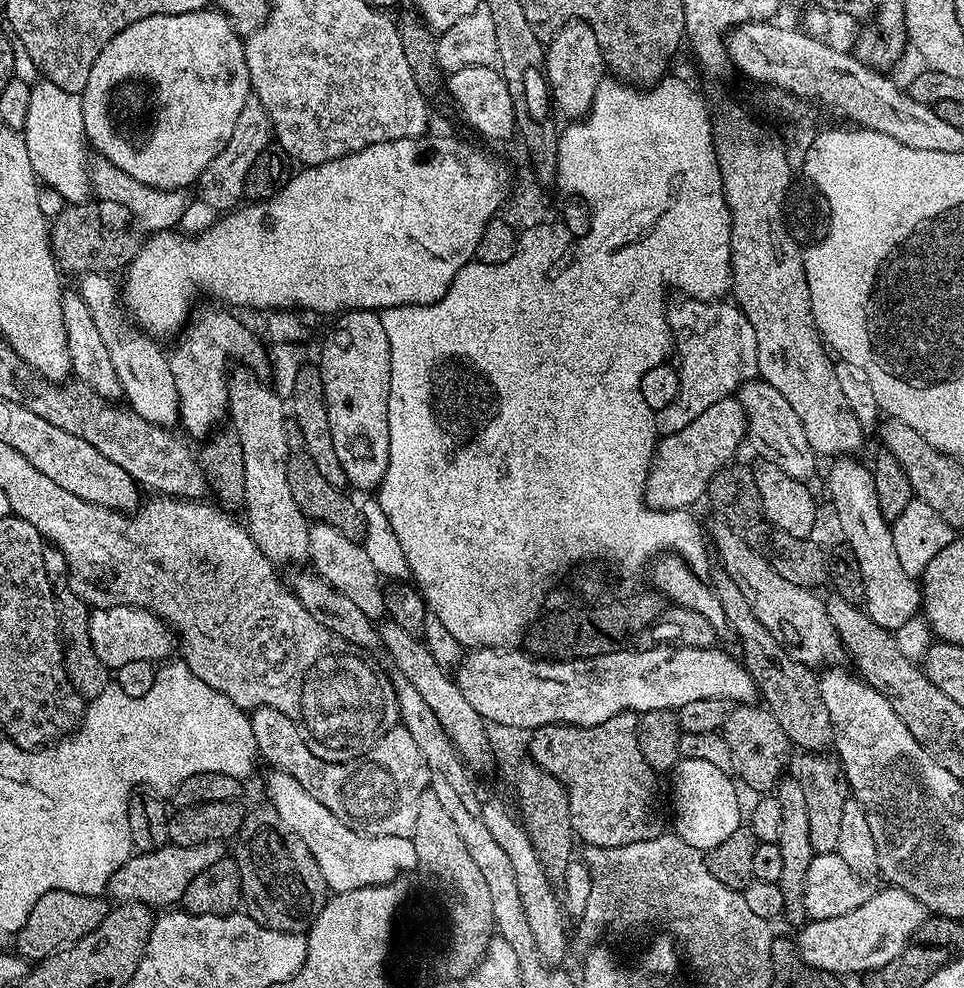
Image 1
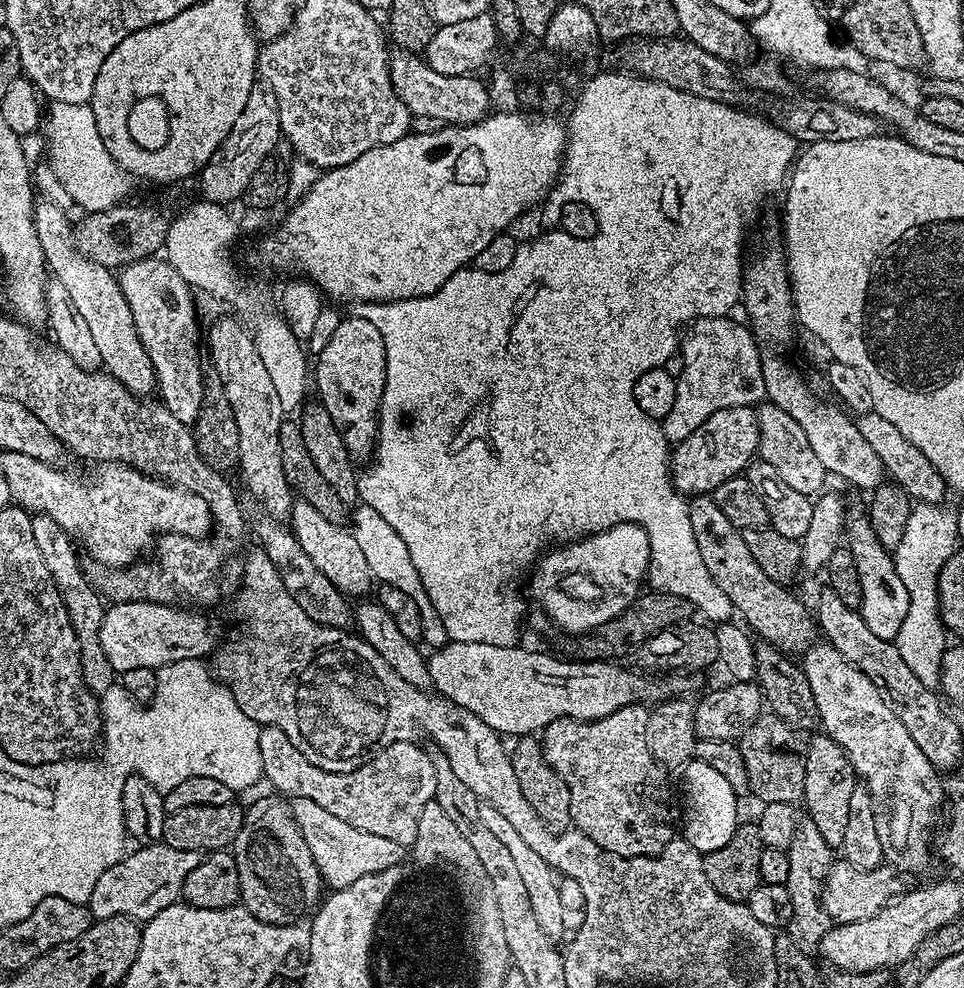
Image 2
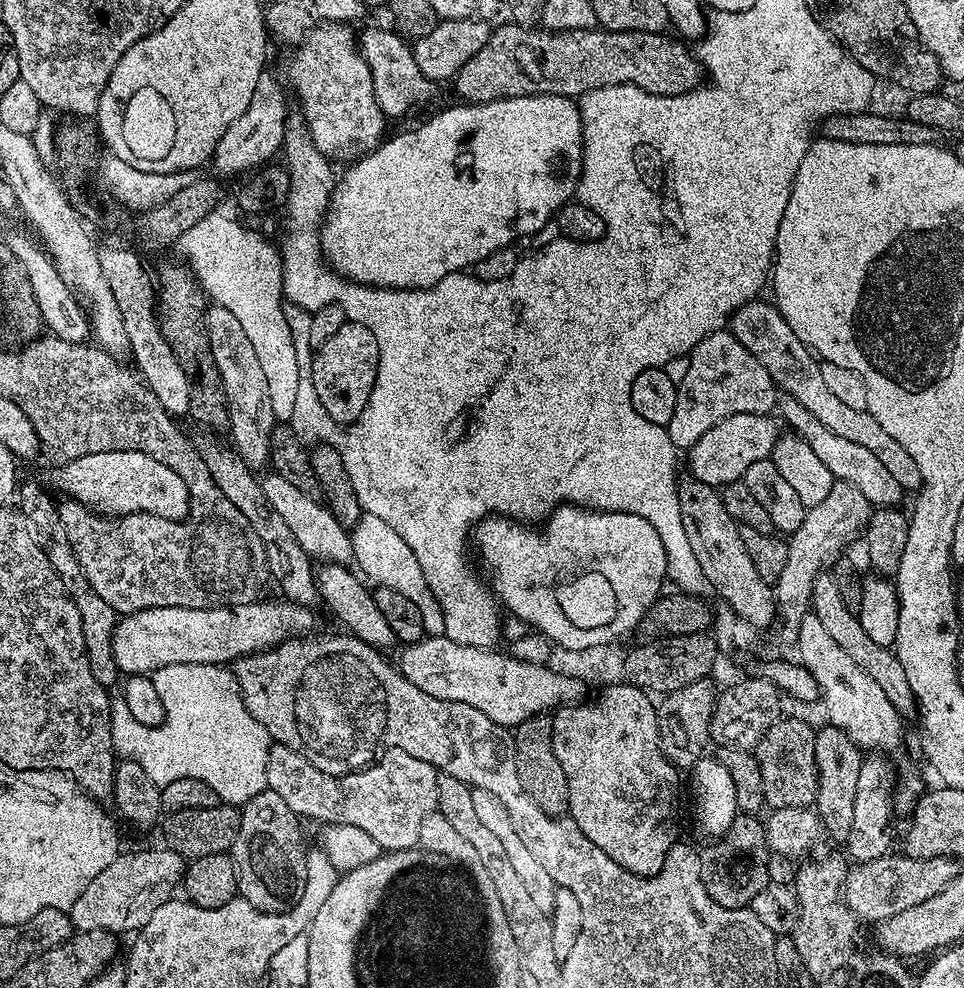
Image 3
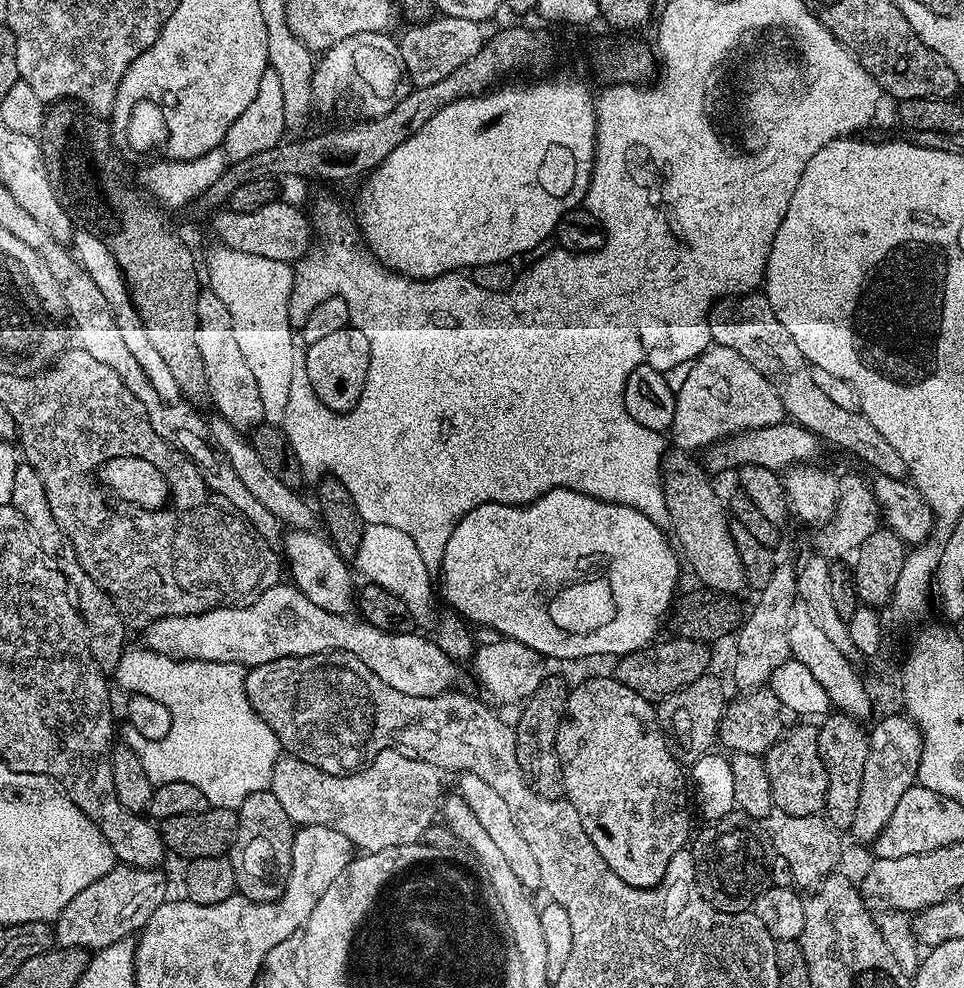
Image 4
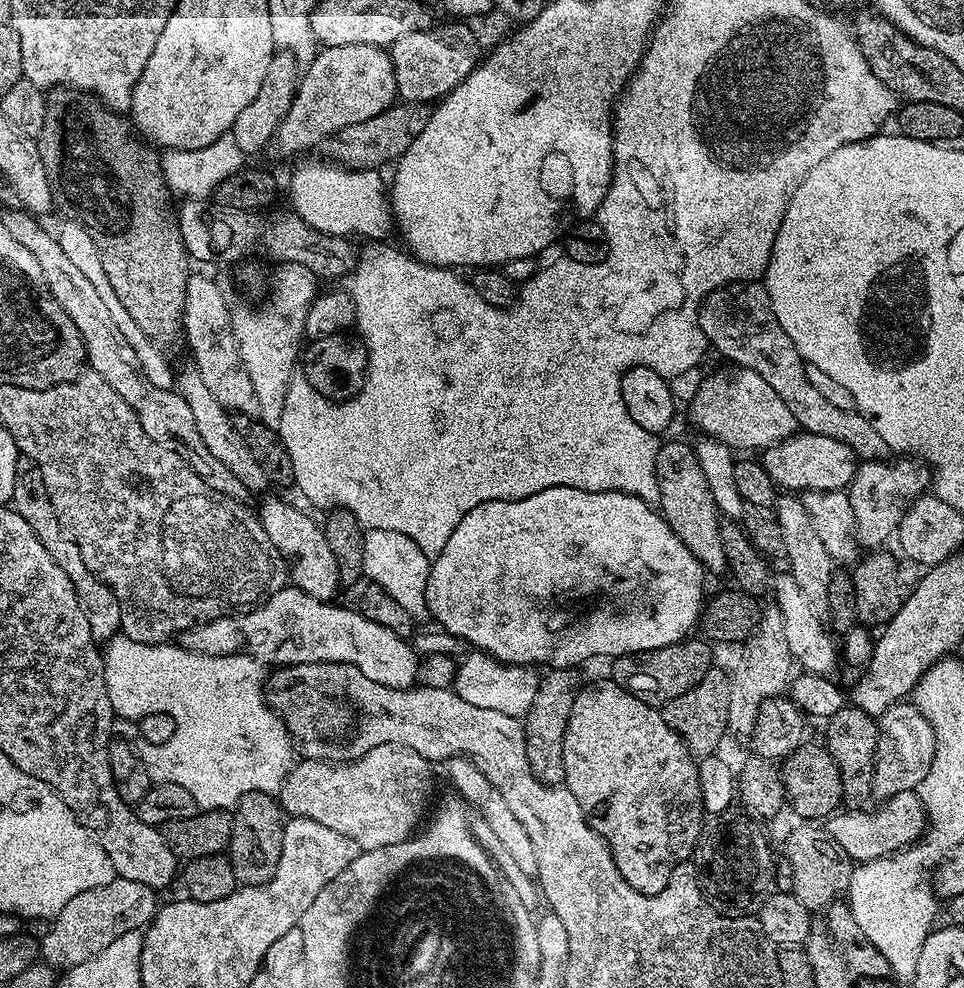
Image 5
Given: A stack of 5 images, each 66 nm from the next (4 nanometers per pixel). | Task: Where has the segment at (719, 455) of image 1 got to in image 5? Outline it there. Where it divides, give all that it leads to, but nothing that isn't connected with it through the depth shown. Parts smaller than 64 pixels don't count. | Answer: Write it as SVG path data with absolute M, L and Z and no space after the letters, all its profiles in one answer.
M797 431L795 436L786 438L774 446L763 449L762 463L766 474L781 489L796 494L806 492L843 492L854 478L858 457L846 442L837 442L822 434Z

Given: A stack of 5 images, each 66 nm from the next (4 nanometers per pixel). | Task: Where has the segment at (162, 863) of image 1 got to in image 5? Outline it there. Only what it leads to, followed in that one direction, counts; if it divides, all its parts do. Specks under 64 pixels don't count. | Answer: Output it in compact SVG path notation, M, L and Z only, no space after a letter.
M114 879L106 886L94 886L90 890L82 890L75 898L70 898L66 906L51 921L52 929L43 937L39 937L40 956L43 963L56 970L67 970L94 958L114 938L127 932L143 929L156 915L158 907L157 889L142 886L142 882Z

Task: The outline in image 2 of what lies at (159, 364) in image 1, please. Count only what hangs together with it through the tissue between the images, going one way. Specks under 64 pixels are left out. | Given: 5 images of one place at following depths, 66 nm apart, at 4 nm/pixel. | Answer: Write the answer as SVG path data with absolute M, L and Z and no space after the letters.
M40 201L34 206L35 229L42 245L44 261L51 275L67 287L79 313L89 325L89 331L100 353L103 369L118 379L130 392L147 396L156 388L156 371L146 348L142 346L129 303L122 294L119 277L96 260L81 252L76 232L65 212L52 202Z

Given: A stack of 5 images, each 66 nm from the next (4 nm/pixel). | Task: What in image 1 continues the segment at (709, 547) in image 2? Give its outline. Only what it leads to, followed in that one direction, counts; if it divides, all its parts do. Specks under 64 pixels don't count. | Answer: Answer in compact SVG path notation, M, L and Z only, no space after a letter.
M717 523L717 528L710 532L710 544L714 556L720 559L719 567L742 590L742 598L750 602L750 610L780 640L781 646L798 662L813 670L824 670L829 666L843 665L846 653L838 638L838 630L834 630L834 622L830 622L828 605L819 600L815 591L798 586L794 582L786 582L762 554L758 554L745 542L743 535L737 529L723 523Z

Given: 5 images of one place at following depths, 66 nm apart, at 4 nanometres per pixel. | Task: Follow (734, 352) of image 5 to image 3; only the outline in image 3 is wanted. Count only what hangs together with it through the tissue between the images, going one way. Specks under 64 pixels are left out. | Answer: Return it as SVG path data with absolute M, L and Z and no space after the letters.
M757 298L743 304L730 317L730 331L734 338L738 338L738 342L742 342L742 346L746 346L746 350L750 350L750 354L758 358L758 362L762 362L777 389L783 390L800 402L826 426L826 430L869 449L904 490L916 490L921 487L920 472L916 468L914 458L910 458L910 454L906 454L906 450L902 450L902 446L898 446L898 442L894 442L894 438L890 438L890 434L886 434L886 430L878 426L878 418L870 415L867 410L850 410L846 402L842 402L835 394L830 394L830 390L826 390L826 382L822 382L820 377L817 357L808 345L800 341L798 334L790 330L775 303L768 301L767 304L764 298Z

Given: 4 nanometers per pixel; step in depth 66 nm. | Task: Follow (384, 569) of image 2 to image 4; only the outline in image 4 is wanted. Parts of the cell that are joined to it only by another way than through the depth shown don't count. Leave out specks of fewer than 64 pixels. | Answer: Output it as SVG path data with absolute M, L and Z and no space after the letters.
M381 524L367 525L364 529L363 560L365 576L363 579L367 583L377 584L386 590L390 590L390 594L394 594L394 598L402 598L412 612L413 621L420 623L421 620L422 623L428 624L435 618L436 608L432 605L433 573L426 566L426 562L422 562L422 554L418 554L418 546L414 546L414 538L410 538L410 534L406 534L394 526L382 526Z

